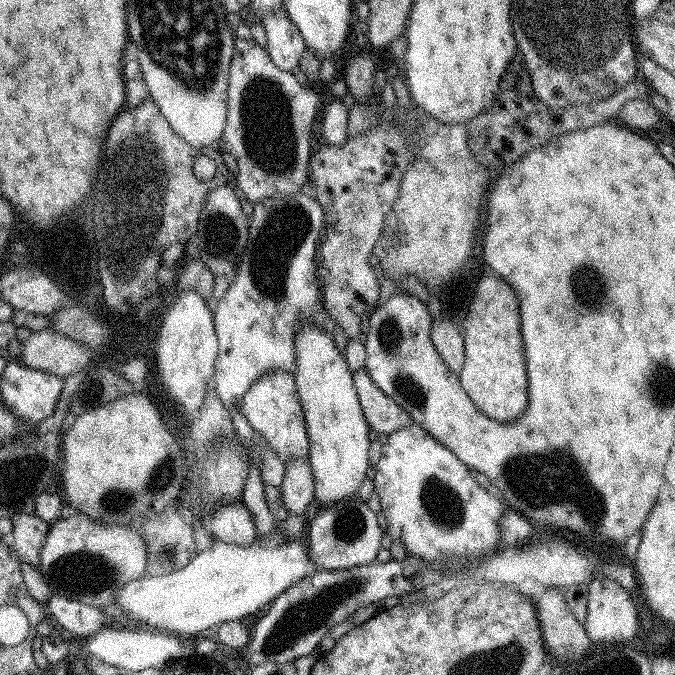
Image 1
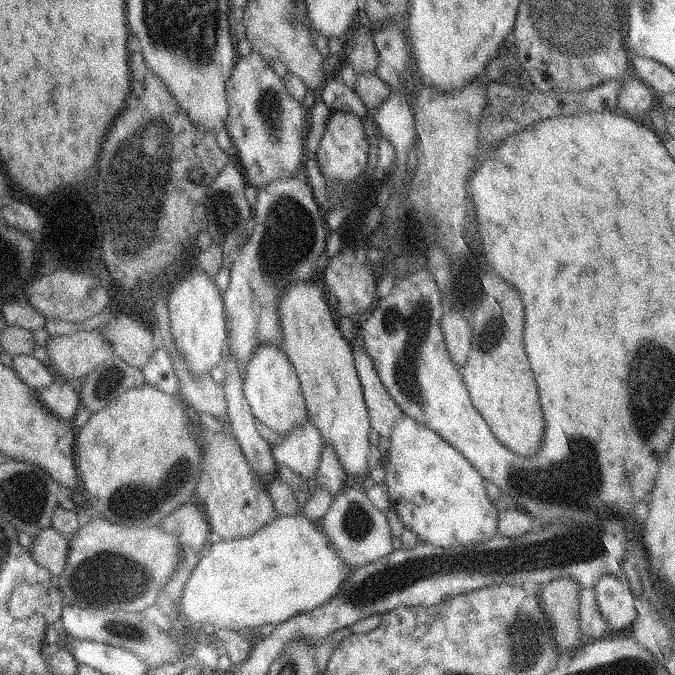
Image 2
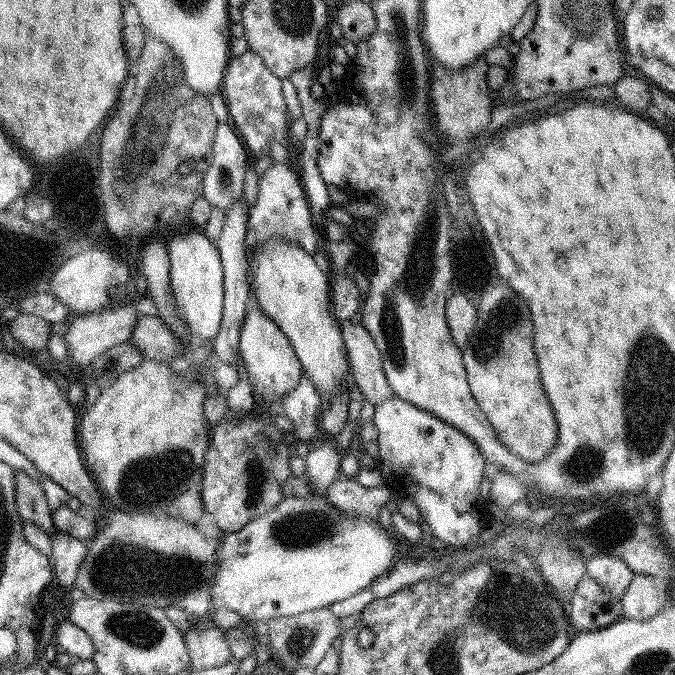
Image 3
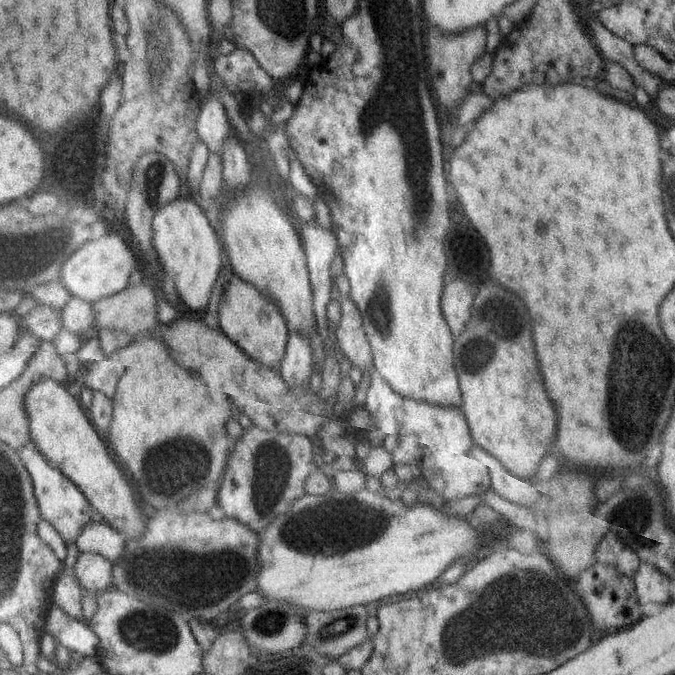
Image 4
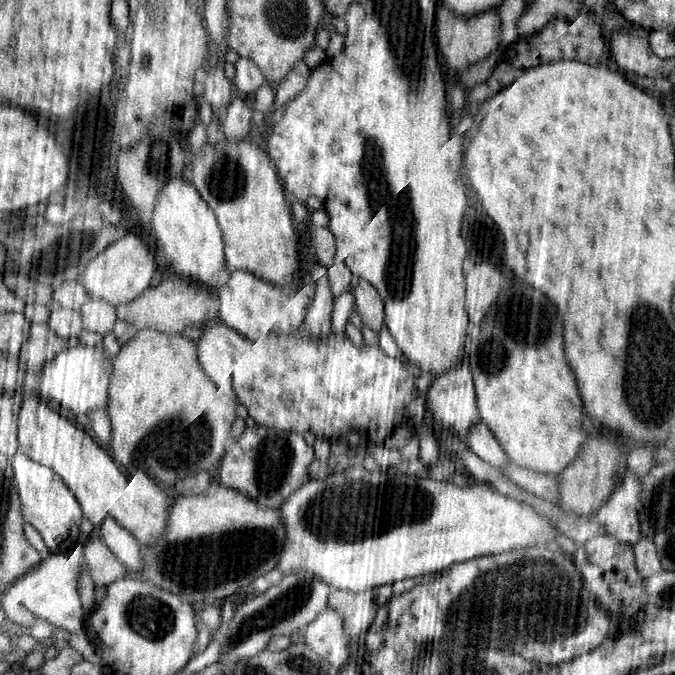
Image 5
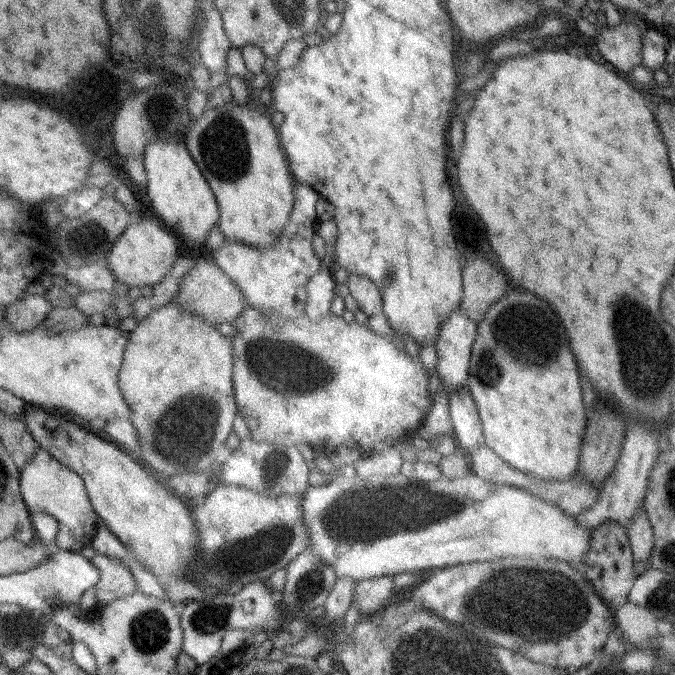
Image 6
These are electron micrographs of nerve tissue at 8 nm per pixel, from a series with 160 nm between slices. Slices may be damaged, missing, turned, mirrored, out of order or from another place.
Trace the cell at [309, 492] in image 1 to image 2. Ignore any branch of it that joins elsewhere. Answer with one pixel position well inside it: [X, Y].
[301, 450]

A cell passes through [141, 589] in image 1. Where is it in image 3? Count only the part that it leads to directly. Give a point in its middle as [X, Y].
[304, 556]

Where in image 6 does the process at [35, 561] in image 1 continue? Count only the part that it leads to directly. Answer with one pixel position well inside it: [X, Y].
[117, 581]

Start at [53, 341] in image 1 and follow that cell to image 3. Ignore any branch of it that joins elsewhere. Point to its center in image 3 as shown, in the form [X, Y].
[88, 336]

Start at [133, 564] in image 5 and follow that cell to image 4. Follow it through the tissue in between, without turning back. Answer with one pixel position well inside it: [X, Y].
[97, 537]

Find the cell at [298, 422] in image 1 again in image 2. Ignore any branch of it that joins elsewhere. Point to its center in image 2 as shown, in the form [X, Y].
[271, 389]

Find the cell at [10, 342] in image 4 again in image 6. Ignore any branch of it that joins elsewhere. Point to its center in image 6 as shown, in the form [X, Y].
[26, 316]

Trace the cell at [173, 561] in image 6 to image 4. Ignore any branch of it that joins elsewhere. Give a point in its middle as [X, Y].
[58, 428]

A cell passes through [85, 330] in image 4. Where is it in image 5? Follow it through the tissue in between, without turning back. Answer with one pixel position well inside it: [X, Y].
[98, 317]

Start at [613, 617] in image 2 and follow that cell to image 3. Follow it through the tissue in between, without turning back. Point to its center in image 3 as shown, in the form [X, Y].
[611, 573]

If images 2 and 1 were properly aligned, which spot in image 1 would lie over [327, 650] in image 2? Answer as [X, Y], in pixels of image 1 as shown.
[324, 643]

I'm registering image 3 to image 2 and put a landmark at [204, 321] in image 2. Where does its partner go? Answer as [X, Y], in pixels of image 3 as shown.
[201, 314]

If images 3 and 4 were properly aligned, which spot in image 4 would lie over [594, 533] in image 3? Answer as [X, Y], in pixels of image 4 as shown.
[605, 536]

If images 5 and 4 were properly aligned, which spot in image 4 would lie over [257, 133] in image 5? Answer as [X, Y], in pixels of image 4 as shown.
[253, 123]

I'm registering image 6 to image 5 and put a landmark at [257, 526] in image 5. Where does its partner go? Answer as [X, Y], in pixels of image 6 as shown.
[250, 533]

